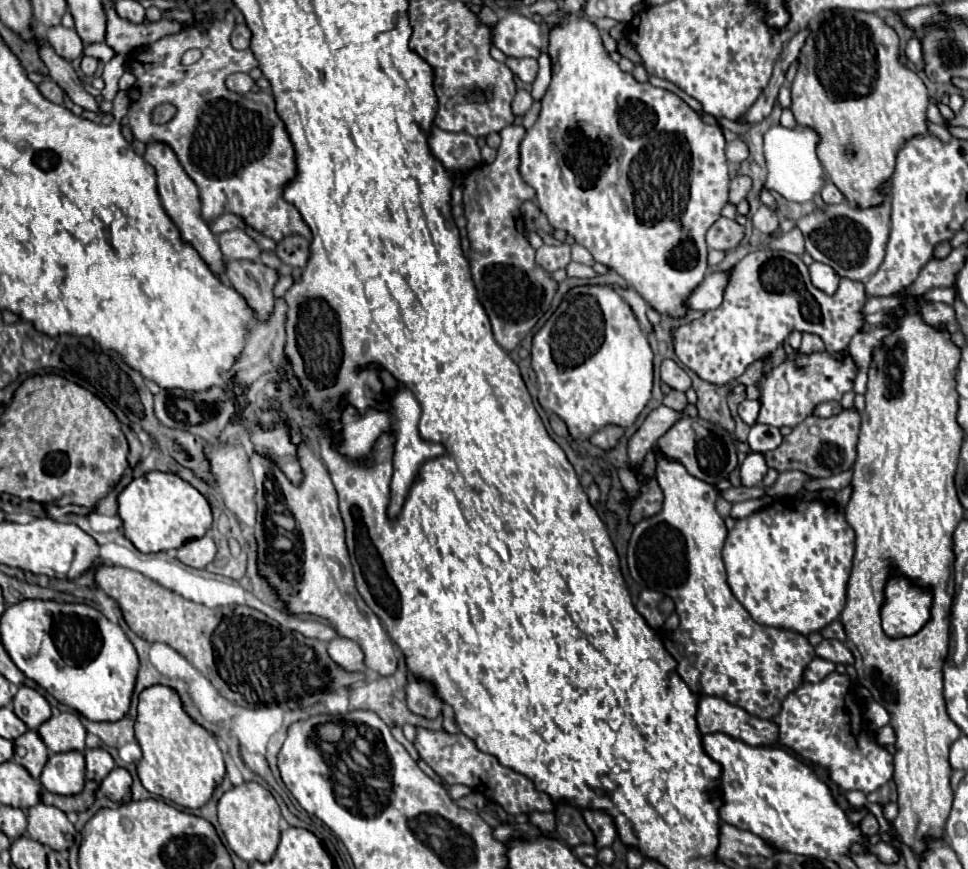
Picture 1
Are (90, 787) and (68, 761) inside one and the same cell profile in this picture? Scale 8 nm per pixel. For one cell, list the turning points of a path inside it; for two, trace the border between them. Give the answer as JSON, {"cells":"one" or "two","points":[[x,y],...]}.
{"cells":"two","points":[[43,788],[45,790],[48,790],[49,792],[52,792],[53,794],[70,796],[80,794],[84,790],[86,781]]}

